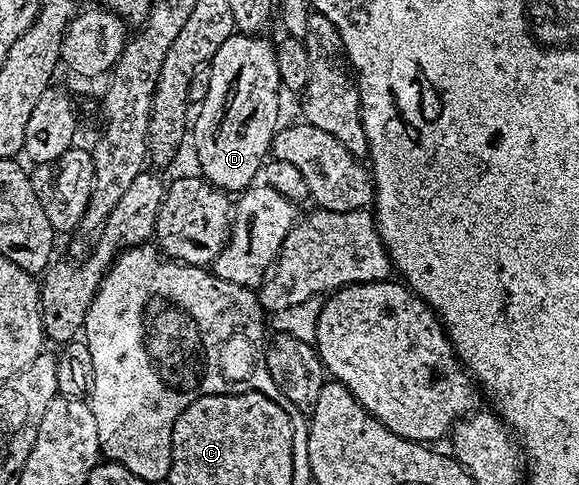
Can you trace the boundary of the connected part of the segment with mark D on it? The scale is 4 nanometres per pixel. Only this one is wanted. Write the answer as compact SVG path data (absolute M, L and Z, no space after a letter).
M236 32L209 63L209 95L193 117L198 172L211 184L235 195L260 176L271 152L271 140L279 121L279 81L276 46L263 35Z

